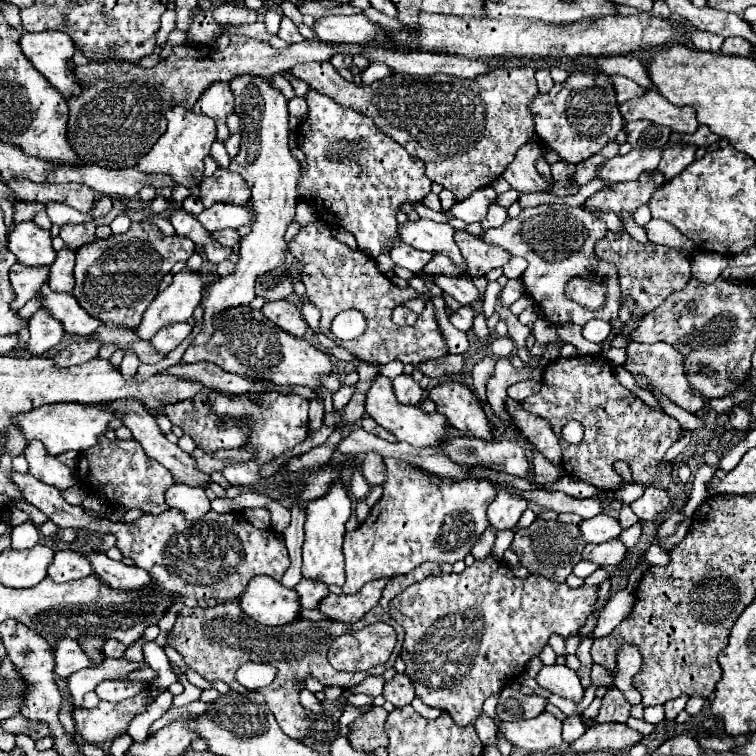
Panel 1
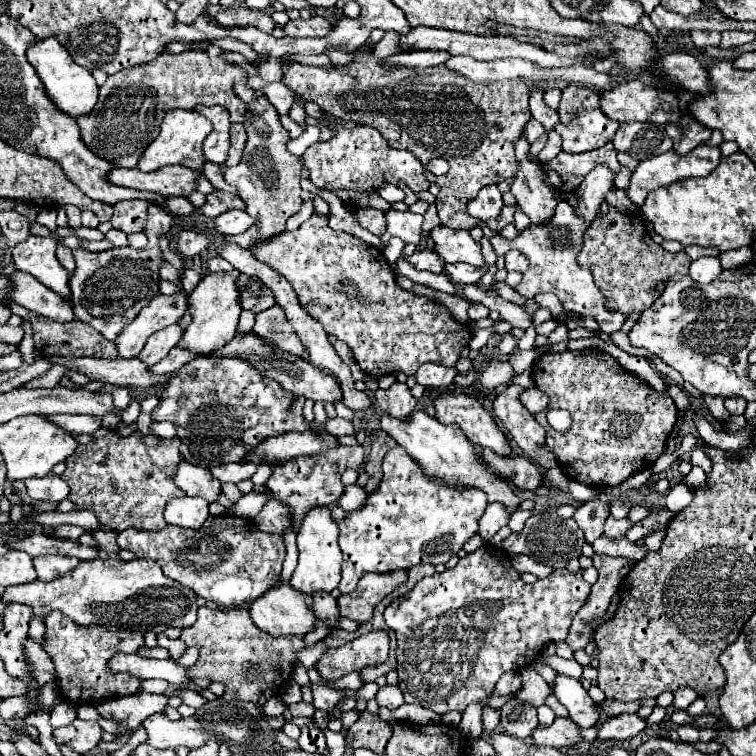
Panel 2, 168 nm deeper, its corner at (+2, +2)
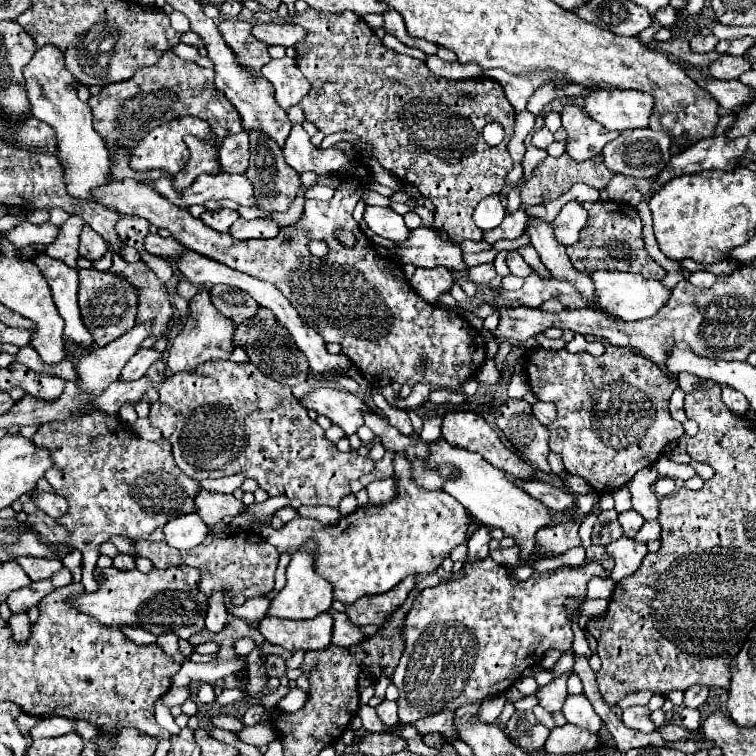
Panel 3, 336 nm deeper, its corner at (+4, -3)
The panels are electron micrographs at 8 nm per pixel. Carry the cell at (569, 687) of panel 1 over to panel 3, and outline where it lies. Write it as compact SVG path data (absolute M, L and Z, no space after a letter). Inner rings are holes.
M568 695L562 713L568 723L588 729L590 733L598 733L602 727L602 719L596 715L596 711L584 695Z

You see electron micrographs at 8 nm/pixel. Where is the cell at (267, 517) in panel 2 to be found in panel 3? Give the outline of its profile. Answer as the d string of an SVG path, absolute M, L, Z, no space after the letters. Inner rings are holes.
M396 455L398 497L388 505L366 505L356 513L340 519L338 525L320 525L314 519L296 517L282 529L262 527L262 537L280 553L294 555L308 539L316 541L314 569L332 589L334 599L350 605L364 595L380 595L396 587L408 575L428 575L440 567L450 551L466 541L468 511L444 491L422 491L410 477L410 463L404 455Z

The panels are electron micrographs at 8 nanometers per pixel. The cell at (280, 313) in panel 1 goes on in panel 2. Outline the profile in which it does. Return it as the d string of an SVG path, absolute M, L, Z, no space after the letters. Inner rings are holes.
M276 304L274 308L262 310L260 314L256 314L256 324L254 324L254 332L262 338L270 338L274 342L274 346L278 346L284 352L290 354L304 354L304 346L300 342L300 338L292 332L292 326L288 324L282 308Z

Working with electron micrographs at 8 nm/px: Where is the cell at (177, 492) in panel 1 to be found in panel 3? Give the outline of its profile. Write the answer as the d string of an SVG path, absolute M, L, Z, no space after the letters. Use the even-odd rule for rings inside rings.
M196 513L180 515L166 523L164 541L174 549L192 549L204 541L206 531L208 527Z

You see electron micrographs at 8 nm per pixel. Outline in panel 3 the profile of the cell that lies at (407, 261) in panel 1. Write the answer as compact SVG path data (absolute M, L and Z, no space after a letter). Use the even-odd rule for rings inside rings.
M434 267L434 269L416 269L410 283L422 299L434 305L438 303L440 295L450 291L450 287L454 285L454 279L448 269Z

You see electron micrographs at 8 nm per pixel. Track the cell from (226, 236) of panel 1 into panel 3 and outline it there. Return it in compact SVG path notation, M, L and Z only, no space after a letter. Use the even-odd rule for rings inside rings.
M148 233L144 237L144 251L148 251L150 255L158 255L158 257L170 257L174 259L174 255L184 249L178 241L174 241L172 237L160 237L160 235L152 235Z

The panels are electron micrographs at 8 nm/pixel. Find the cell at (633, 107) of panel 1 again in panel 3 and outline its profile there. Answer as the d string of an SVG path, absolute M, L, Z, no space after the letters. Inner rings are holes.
M594 89L584 97L584 111L610 131L648 127L654 97L642 91Z

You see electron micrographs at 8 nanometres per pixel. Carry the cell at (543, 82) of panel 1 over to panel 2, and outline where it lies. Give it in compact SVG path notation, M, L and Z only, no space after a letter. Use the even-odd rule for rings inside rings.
M532 88L530 110L532 110L532 116L534 116L546 130L552 130L550 126L554 126L554 122L558 120L558 116L556 116L556 110L552 110L552 108L546 106L546 102L544 102L544 92L542 92L540 88Z

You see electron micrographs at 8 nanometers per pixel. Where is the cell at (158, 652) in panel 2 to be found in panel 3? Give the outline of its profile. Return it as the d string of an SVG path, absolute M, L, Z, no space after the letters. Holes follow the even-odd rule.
M162 633L162 635L158 635L158 643L160 643L160 647L164 649L164 653L168 657L176 659L176 663L184 661L184 657L178 651L178 637L174 633Z

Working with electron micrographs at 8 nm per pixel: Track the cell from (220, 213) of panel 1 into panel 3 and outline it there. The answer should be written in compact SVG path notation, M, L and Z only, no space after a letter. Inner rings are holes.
M238 219L232 227L230 227L230 235L234 239L270 239L276 237L280 233L280 227L276 221L272 219L256 219L256 221L246 221L246 219Z

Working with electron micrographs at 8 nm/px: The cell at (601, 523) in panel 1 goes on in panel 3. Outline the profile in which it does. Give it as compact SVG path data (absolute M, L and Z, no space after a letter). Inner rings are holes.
M634 509L620 513L618 519L620 519L620 525L622 525L626 537L636 537L636 533L640 531L640 527L644 525L644 517L638 511L634 511Z

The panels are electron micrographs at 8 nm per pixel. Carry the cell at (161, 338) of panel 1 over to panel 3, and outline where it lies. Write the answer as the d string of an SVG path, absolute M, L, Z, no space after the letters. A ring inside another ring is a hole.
M140 349L126 365L124 365L124 369L122 369L122 373L120 373L120 381L136 381L136 379L140 379L146 371L148 371L148 367L156 361L156 359L162 359L164 355L162 353L158 353L158 351L154 351L154 349Z

